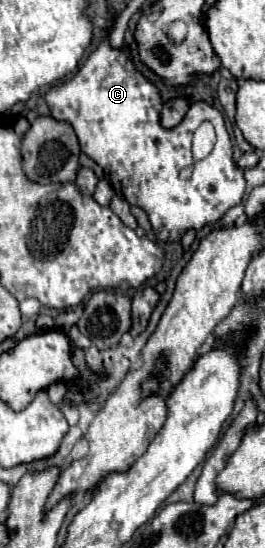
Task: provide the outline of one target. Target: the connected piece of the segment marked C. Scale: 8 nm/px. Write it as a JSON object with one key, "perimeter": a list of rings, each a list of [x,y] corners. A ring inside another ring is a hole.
{"perimeter":[[[103,37],[99,47],[89,53],[83,67],[69,81],[53,85],[45,93],[45,103],[49,105],[51,115],[55,119],[69,121],[73,125],[81,143],[81,151],[93,161],[97,161],[99,167],[103,167],[105,177],[109,179],[115,191],[119,191],[131,205],[137,205],[147,213],[155,237],[163,243],[181,241],[187,229],[201,229],[207,223],[219,221],[231,207],[239,205],[243,199],[245,179],[243,171],[233,161],[231,139],[225,129],[221,111],[205,101],[197,101],[195,109],[189,109],[185,119],[177,127],[165,129],[159,123],[159,113],[163,107],[159,87],[155,87],[153,81],[149,81],[135,69],[129,49],[113,49],[107,37]],[[203,121],[213,123],[217,143],[205,159],[195,161],[191,153],[191,137]]]}

